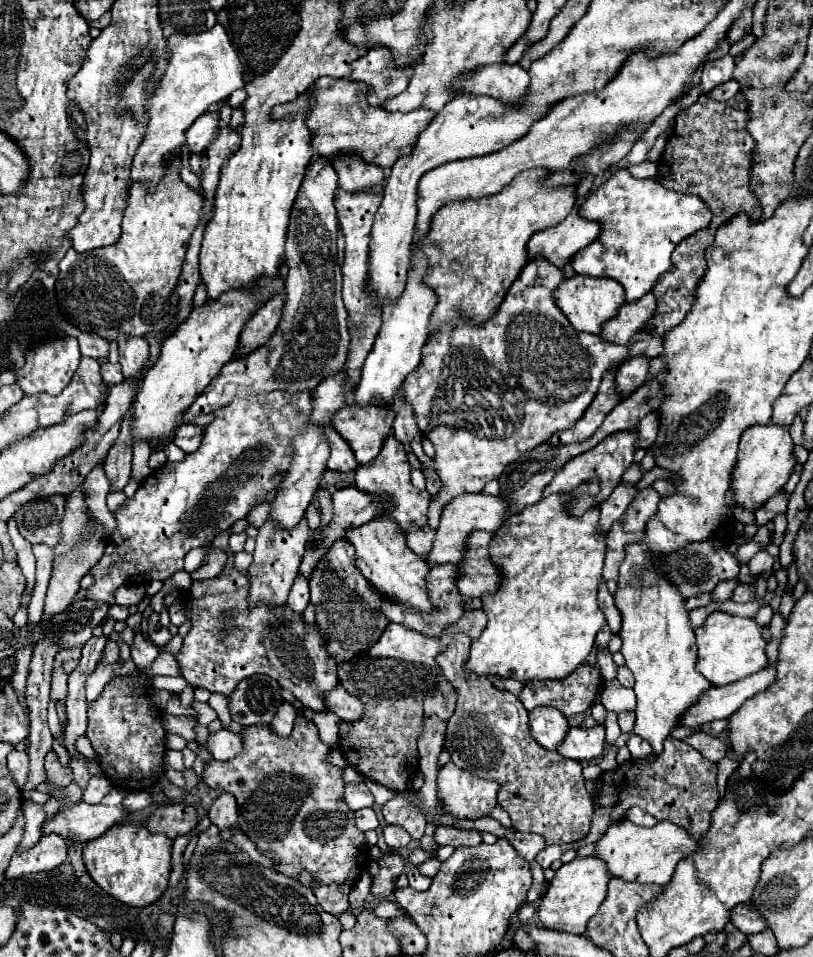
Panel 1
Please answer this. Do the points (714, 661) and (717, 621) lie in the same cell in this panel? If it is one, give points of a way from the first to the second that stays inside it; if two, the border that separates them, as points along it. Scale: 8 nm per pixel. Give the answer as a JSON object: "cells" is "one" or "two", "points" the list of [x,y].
{"cells":"one","points":[[716,641]]}

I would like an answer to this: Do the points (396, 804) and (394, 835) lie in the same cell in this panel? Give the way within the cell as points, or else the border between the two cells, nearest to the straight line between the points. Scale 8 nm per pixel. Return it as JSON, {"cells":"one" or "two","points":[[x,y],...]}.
{"cells":"two","points":[[388,825],[400,826],[400,828],[404,828],[404,830],[408,832],[408,834],[413,839]]}

